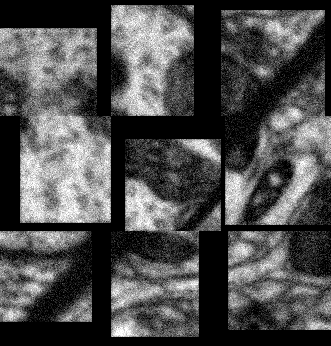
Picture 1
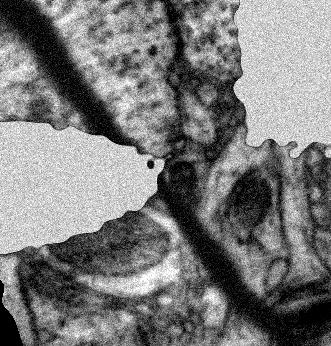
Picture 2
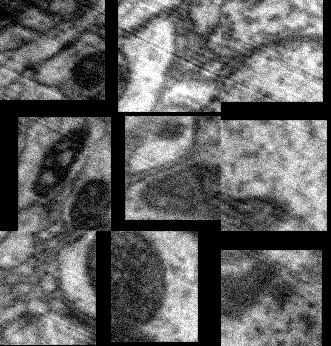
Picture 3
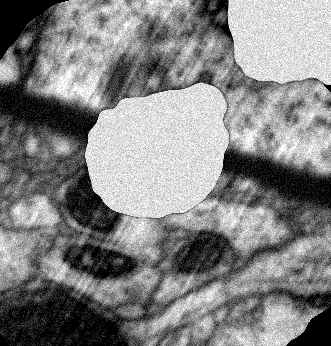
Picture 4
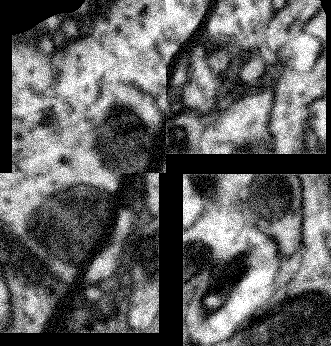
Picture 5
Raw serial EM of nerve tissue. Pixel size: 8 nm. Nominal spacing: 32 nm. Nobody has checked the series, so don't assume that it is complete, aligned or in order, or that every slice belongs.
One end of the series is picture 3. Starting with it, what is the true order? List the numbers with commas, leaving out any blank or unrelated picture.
3, 1, 4, 2, 5

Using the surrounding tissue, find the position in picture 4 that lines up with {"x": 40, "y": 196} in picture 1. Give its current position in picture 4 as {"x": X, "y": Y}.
{"x": 297, "y": 106}

